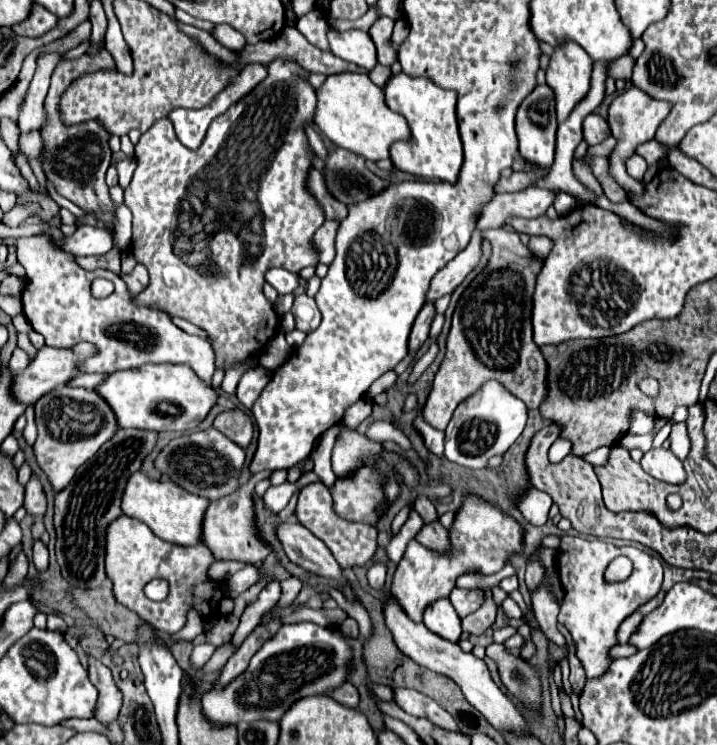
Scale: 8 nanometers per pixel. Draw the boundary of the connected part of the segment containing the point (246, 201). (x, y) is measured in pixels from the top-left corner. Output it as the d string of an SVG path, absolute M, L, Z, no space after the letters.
M273 60L273 64L267 66L265 80L261 84L257 84L257 88L253 88L253 92L249 92L249 96L243 96L241 100L237 100L237 104L231 104L227 112L223 112L221 116L217 116L213 120L213 124L209 126L209 130L205 134L205 140L201 142L201 146L197 150L185 148L177 140L173 122L169 118L157 120L145 134L141 134L141 140L135 146L137 170L135 170L135 176L133 176L131 184L125 188L125 200L123 202L133 214L131 252L133 252L135 260L149 270L149 284L143 292L133 296L133 304L147 306L147 308L157 306L171 316L185 318L185 320L193 322L195 326L203 328L213 338L211 346L215 350L217 366L223 366L225 370L229 366L233 366L235 362L243 362L243 360L249 360L249 358L255 360L257 354L263 350L263 346L269 342L269 338L279 328L279 318L277 318L277 312L273 310L273 304L269 300L265 300L265 296L263 296L265 272L273 266L285 266L291 272L299 272L305 266L317 266L319 264L317 248L313 246L313 236L315 236L317 228L321 228L321 224L325 222L325 214L323 214L323 208L321 208L319 200L315 200L315 196L309 192L309 186L307 186L309 170L313 168L315 150L311 148L311 144L307 140L305 124L313 122L315 108L317 108L315 88L307 82L309 76L311 74L305 72L295 60Z

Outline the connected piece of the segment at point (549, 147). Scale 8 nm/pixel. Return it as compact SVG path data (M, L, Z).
M537 86L519 106L517 118L517 138L519 138L519 154L525 162L535 168L549 168L555 160L555 136L557 136L557 118L555 118L555 96L553 90L545 86Z

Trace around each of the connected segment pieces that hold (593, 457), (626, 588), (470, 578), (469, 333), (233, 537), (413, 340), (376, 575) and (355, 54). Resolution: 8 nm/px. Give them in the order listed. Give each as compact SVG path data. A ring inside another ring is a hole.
M605 446L605 448L599 448L599 450L595 450L595 452L587 454L587 456L581 456L581 458L585 458L585 460L587 460L589 464L593 464L593 466L601 466L601 464L605 464L609 452L611 452L611 448Z
M563 534L561 544L557 548L555 566L561 586L565 590L559 622L571 632L577 644L577 656L587 672L587 678L601 676L611 662L607 650L615 644L615 632L619 624L661 590L661 560L635 546L615 546L605 540L585 540L581 536ZM617 556L627 556L633 562L633 572L623 582L607 582L605 568Z
M507 564L501 572L497 572L492 575L483 575L481 573L469 573L461 575L456 580L456 587L459 588L489 588L492 589L493 587L497 586L500 581L505 578L505 576L509 576L509 574L515 574L515 569L512 564Z
M489 230L485 240L491 242L493 256L487 268L467 286L455 308L447 354L423 408L425 422L437 430L445 430L457 404L489 378L503 382L509 392L525 400L527 408L539 408L547 396L547 362L533 340L531 326L533 292L543 260L529 252L515 230Z
M270 471L257 473L235 494L209 504L209 508L205 512L205 520L203 520L203 542L205 542L205 546L211 548L211 552L219 560L237 560L237 562L257 564L273 552L271 544L267 544L261 538L261 532L257 528L257 520L255 520L255 504L253 503L253 493L257 481L261 478L269 478L271 474Z
M425 302L425 306L421 308L415 324L413 324L413 330L411 330L411 336L409 336L409 350L419 350L419 346L429 338L429 330L431 330L431 322L435 318L435 302Z
M375 562L367 572L367 580L369 580L371 588L379 590L379 592L385 590L385 578L387 578L387 566L383 562Z
M347 30L327 32L329 46L335 56L341 56L347 62L353 62L361 68L371 70L377 64L377 50L371 36L363 30Z

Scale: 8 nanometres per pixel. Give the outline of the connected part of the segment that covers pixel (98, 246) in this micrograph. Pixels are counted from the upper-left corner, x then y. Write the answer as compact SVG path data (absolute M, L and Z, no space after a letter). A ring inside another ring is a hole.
M83 224L77 228L77 232L63 242L57 242L65 252L71 252L75 256L99 256L109 252L109 232L105 228L93 226L93 224Z

